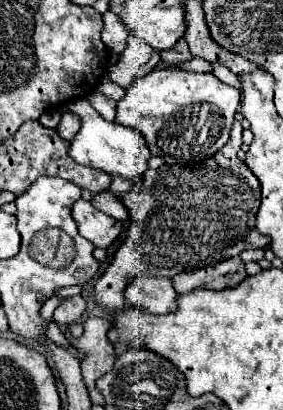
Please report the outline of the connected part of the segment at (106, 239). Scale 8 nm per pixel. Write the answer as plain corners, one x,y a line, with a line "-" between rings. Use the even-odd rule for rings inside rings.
75,201
71,215
77,221
79,235
91,241
95,247
109,247
121,233
121,221
105,215
91,201

